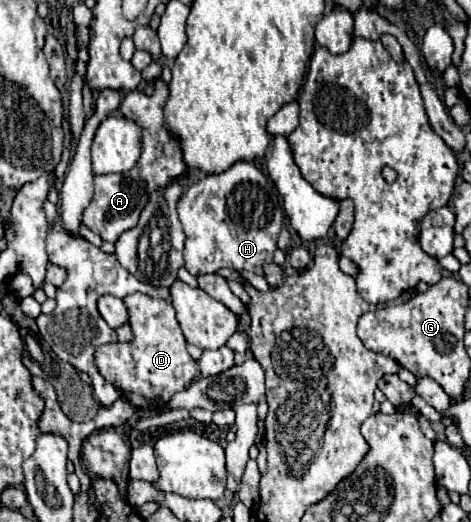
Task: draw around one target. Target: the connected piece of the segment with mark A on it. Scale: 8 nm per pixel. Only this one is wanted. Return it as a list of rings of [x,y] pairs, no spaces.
[[[163,80],[155,82],[153,96],[145,96],[143,92],[129,92],[121,102],[121,114],[133,122],[137,122],[143,128],[143,152],[137,164],[129,172],[121,174],[99,174],[95,176],[95,194],[91,204],[83,212],[83,224],[97,232],[107,242],[117,242],[117,238],[125,232],[137,226],[139,212],[147,204],[149,192],[163,188],[169,184],[169,180],[181,178],[187,174],[187,166],[181,158],[181,148],[175,138],[169,136],[165,128],[163,118],[163,106],[169,96],[169,88]]]

